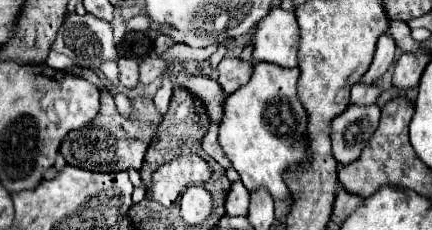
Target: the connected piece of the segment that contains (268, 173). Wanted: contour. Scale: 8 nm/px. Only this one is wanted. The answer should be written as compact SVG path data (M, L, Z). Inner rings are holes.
M260 62L254 66L248 84L230 94L224 102L224 120L220 122L218 142L240 174L248 192L266 188L274 200L288 200L292 192L286 186L286 170L310 164L308 112L298 100L298 68L282 68Z

